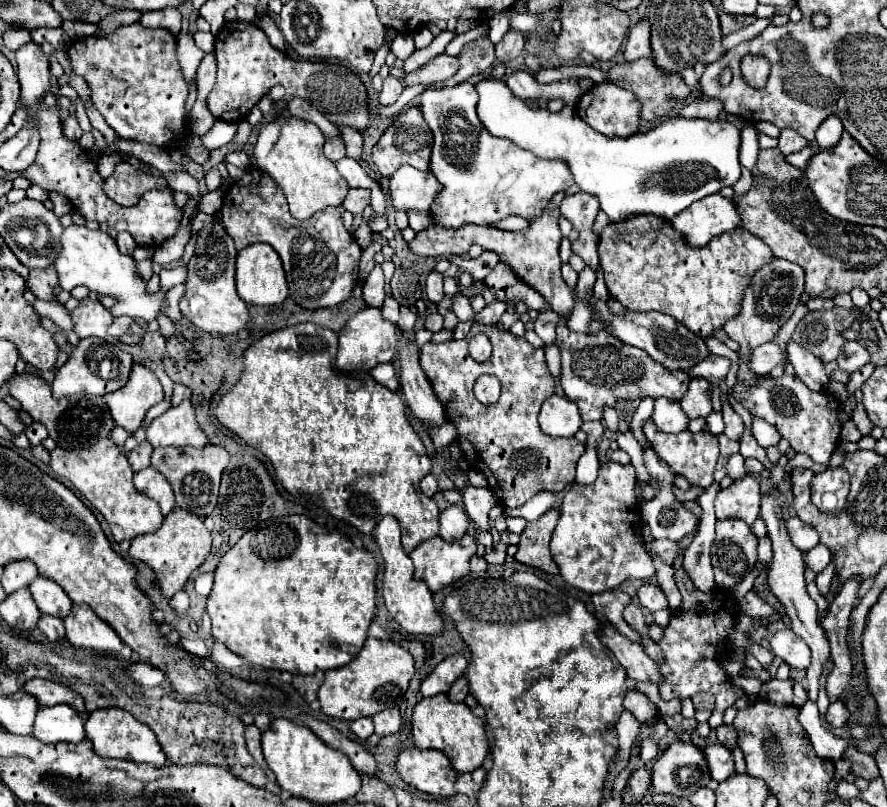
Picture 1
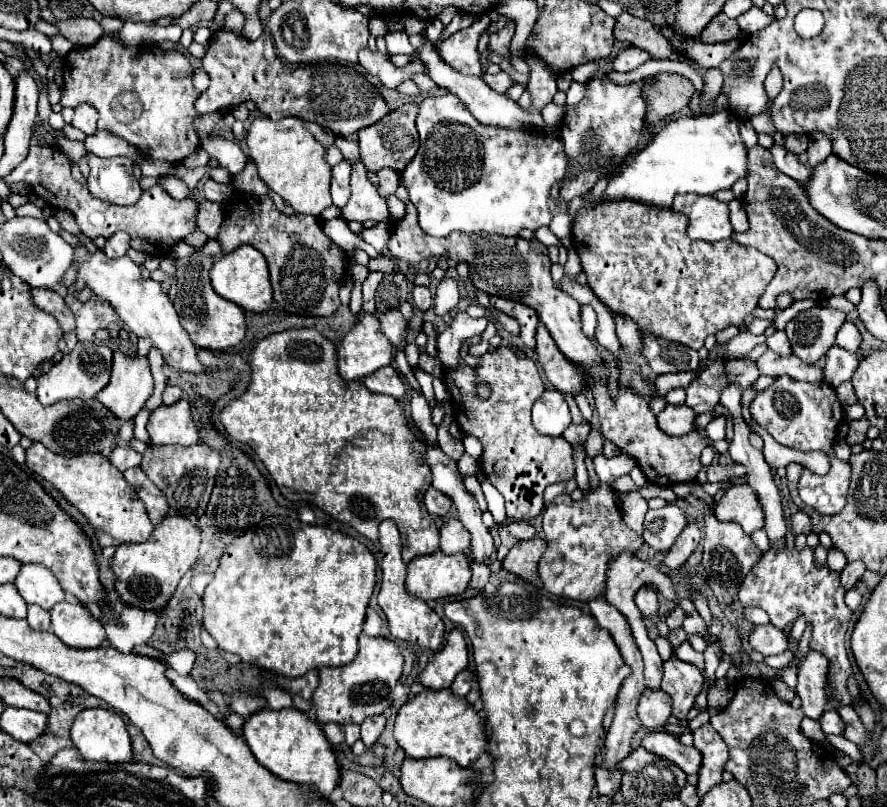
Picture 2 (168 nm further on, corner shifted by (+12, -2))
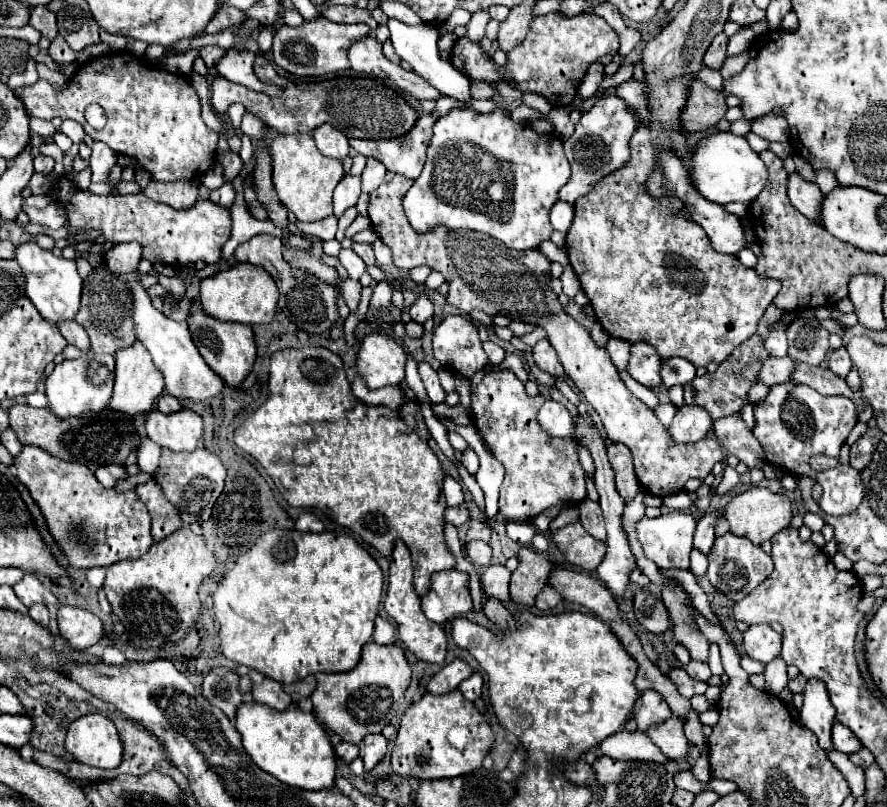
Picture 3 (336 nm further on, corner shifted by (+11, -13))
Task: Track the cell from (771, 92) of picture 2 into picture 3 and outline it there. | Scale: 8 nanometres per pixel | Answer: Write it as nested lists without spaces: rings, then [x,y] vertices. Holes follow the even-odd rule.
[[[763,115],[761,119],[751,121],[751,131],[767,141],[779,141],[779,143],[789,141],[787,121],[779,115]]]

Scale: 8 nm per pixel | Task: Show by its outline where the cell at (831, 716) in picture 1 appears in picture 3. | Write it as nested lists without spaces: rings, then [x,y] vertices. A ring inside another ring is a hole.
[[[841,723],[833,725],[833,735],[831,737],[833,737],[833,747],[841,753],[849,755],[849,753],[859,751],[859,747],[861,747],[861,741],[853,735],[853,731],[849,727],[841,725]]]

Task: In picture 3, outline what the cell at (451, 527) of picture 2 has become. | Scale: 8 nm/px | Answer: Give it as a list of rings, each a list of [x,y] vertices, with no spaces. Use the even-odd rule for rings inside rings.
[[[469,541],[465,543],[465,557],[479,567],[491,565],[491,547],[483,541]]]

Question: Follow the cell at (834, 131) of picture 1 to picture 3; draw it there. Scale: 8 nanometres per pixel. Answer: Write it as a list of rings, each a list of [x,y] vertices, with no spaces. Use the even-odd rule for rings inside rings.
[[[815,171],[815,183],[827,195],[837,185],[837,179],[835,179],[833,171]]]

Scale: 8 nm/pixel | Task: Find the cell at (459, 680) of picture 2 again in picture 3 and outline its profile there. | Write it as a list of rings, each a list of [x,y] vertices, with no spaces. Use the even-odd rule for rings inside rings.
[[[473,673],[459,685],[459,691],[467,701],[475,701],[477,697],[481,697],[481,687],[483,687],[483,677],[479,673]]]

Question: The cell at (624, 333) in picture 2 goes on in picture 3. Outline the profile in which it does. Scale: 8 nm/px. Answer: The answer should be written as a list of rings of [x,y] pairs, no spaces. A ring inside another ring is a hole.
[[[637,341],[637,343],[631,345],[631,355],[629,355],[627,371],[641,385],[655,387],[655,385],[661,383],[659,365],[661,365],[661,359],[659,359],[659,355],[655,353],[655,349],[649,343]]]

